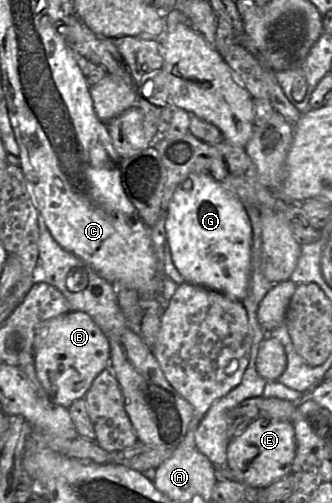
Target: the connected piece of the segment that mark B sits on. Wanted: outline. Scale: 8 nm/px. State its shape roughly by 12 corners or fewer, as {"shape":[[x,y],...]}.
{"shape":[[70,311],[39,328],[34,365],[68,409],[110,367],[108,337]]}

